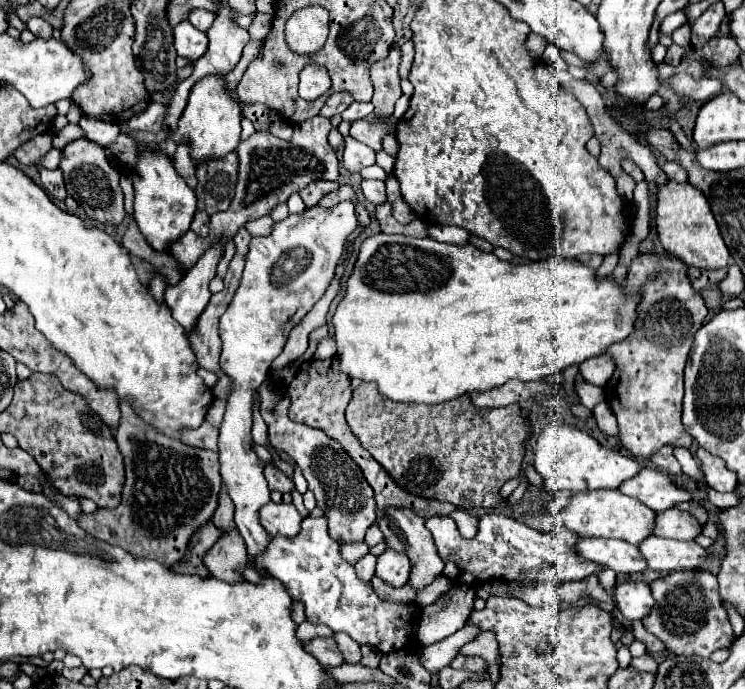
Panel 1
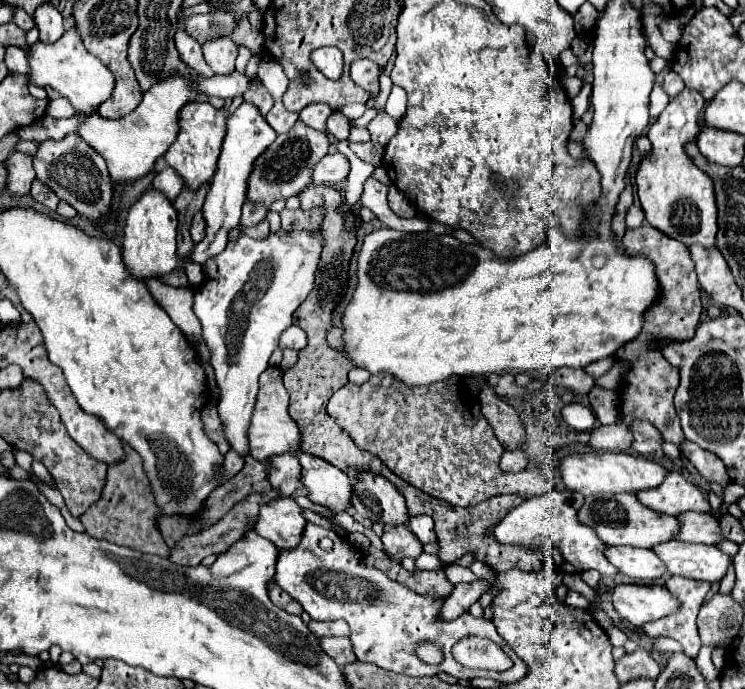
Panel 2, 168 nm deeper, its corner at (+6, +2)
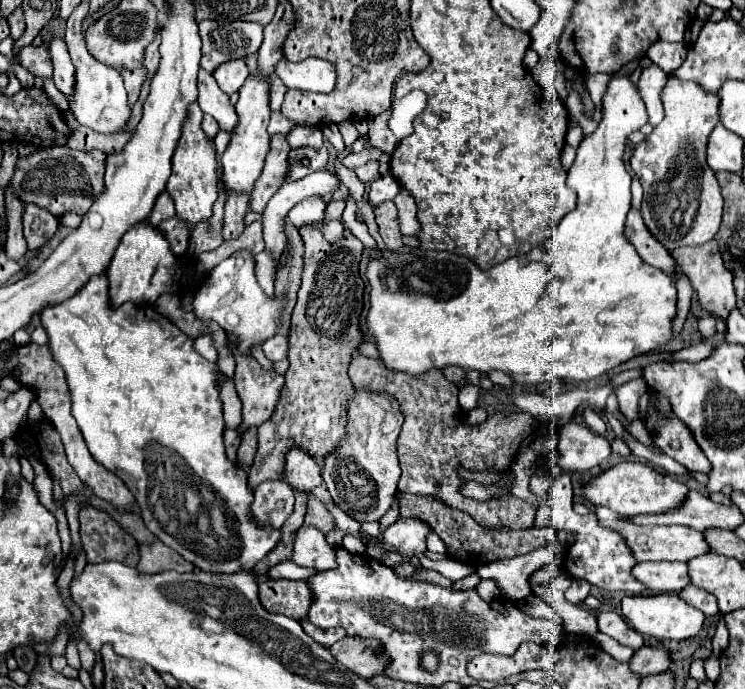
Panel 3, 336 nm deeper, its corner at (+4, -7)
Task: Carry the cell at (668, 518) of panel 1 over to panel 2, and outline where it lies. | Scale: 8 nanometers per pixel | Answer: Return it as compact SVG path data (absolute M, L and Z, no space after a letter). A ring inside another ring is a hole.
M685 512L679 520L679 540L683 542L701 542L701 544L717 544L723 540L719 522L713 514L701 512Z

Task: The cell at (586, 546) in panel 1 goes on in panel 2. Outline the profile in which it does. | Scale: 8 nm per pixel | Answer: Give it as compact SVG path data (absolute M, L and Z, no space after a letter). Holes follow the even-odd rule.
M609 546L603 554L621 574L627 574L637 580L655 580L665 574L663 562L651 550L645 548Z

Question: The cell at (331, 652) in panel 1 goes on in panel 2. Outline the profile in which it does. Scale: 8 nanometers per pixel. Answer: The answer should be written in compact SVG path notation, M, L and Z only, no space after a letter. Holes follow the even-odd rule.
M323 638L321 640L321 648L327 656L331 656L339 666L351 664L355 662L355 654L351 648L351 640L349 638Z

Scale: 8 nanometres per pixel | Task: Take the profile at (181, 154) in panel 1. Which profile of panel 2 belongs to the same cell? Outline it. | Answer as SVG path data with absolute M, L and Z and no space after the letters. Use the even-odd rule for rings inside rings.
M159 168L153 178L153 188L161 190L169 200L175 200L183 188L183 180L179 180L179 174L173 168Z

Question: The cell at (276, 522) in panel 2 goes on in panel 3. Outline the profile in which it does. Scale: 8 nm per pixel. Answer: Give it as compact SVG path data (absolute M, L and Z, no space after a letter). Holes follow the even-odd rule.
M301 527L295 533L293 561L301 567L313 569L335 569L335 549L325 541L325 535L315 527Z

